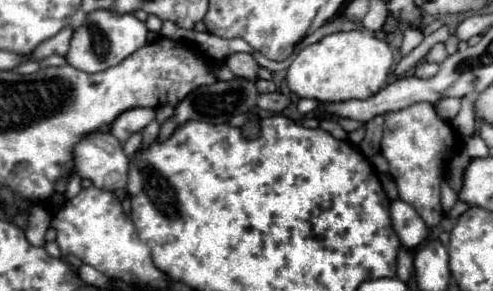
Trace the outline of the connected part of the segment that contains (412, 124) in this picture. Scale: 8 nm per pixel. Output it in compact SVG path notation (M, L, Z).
M414 103L406 109L384 115L382 155L390 165L390 175L396 181L400 199L410 203L428 227L434 227L442 219L440 205L440 181L444 173L444 161L450 161L458 147L458 137L452 127L442 121L430 103Z

